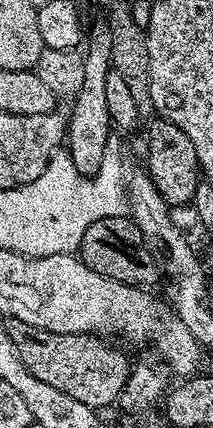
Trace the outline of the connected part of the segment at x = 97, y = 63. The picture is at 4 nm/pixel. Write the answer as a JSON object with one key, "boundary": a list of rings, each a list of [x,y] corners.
{"boundary":[[[102,22],[94,29],[89,29],[88,39],[84,44],[84,86],[72,98],[74,104],[68,111],[66,121],[65,151],[70,153],[76,170],[85,176],[92,176],[104,162],[106,146],[112,139],[112,125],[108,114],[108,101],[104,95],[104,85],[108,82],[108,74],[112,70],[110,55],[112,54],[112,34],[109,23]]]}

